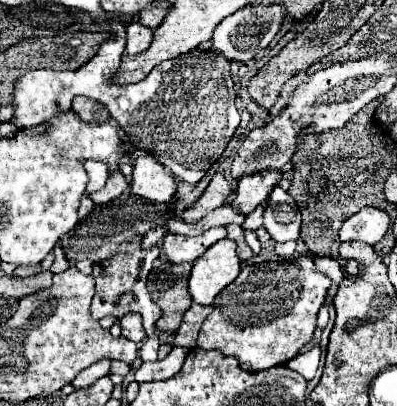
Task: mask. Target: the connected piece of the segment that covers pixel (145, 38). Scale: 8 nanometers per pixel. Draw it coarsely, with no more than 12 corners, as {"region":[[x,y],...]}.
{"region":[[140,23],[126,25],[126,53],[148,49],[152,29]]}

